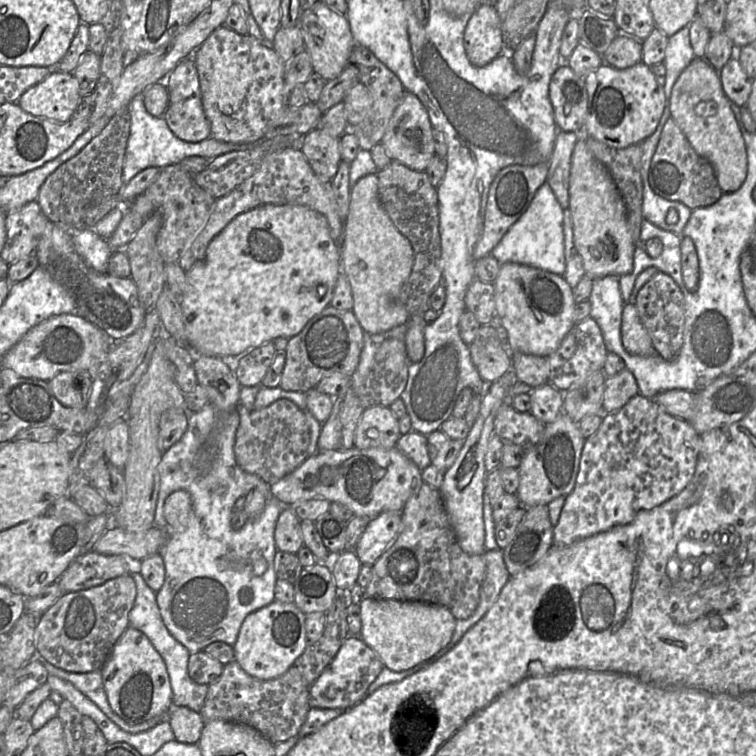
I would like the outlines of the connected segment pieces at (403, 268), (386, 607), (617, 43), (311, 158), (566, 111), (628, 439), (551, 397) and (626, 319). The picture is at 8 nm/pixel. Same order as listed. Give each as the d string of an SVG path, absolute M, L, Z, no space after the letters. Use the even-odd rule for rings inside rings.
M368 174L352 187L340 250L341 271L352 291L352 312L363 331L369 334L383 333L407 324L411 317L399 301L398 294L411 274L413 249L410 241L398 231L382 206L378 181L377 174Z
M365 596L359 606L360 638L392 671L408 670L429 659L450 642L455 630L456 619L447 608L440 605Z
M619 32L603 55L604 62L617 69L626 69L642 62L641 42Z
M315 128L302 137L299 149L319 178L332 181L342 161L339 138Z
M568 65L560 66L551 78L549 98L559 130L583 132L588 113L584 77L576 75Z
M640 394L618 411L604 414L598 430L585 440L574 489L565 497L559 520L553 527L553 546L569 546L627 524L639 513L659 507L678 495L695 473L700 438L690 422L671 416L656 401Z
M550 383L533 389L530 413L543 424L553 422L563 412L563 395Z
M625 303L622 311L621 341L625 350L633 355L652 356L657 354L644 328L636 306Z

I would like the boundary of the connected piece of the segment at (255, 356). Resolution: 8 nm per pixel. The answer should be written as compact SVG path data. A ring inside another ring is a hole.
M272 342L251 349L235 360L234 374L243 387L261 386L277 351Z

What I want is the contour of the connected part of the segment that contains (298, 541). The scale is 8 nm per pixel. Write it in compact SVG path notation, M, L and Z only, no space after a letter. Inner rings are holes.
M286 507L280 513L274 532L277 550L296 554L304 545L300 527L301 520L292 507Z

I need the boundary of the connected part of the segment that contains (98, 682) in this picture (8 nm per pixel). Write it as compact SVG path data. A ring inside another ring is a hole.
M44 659L42 660L49 675L54 675L70 682L76 689L94 702L111 721L126 732L133 734L141 733L153 728L163 720L169 721L170 711L165 715L151 718L141 723L127 723L110 705L108 696L104 689L102 668L88 673L73 673L57 668Z

